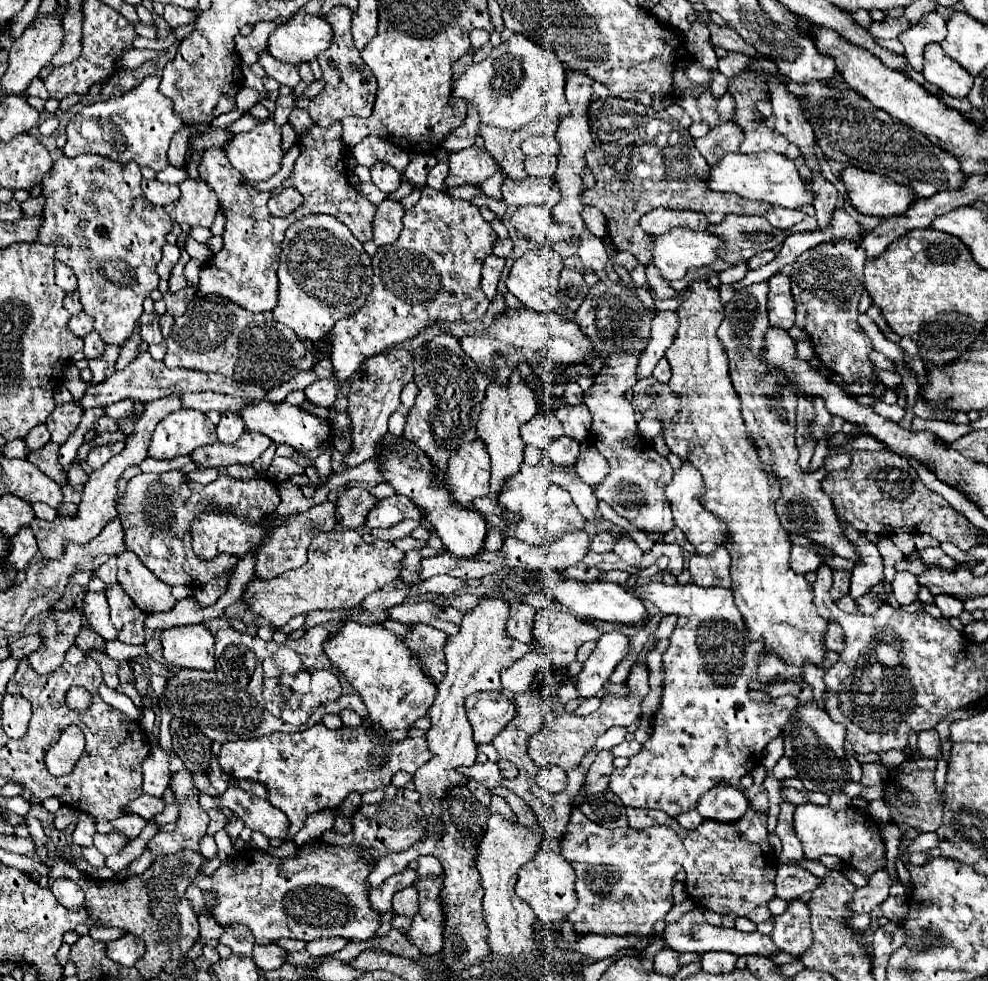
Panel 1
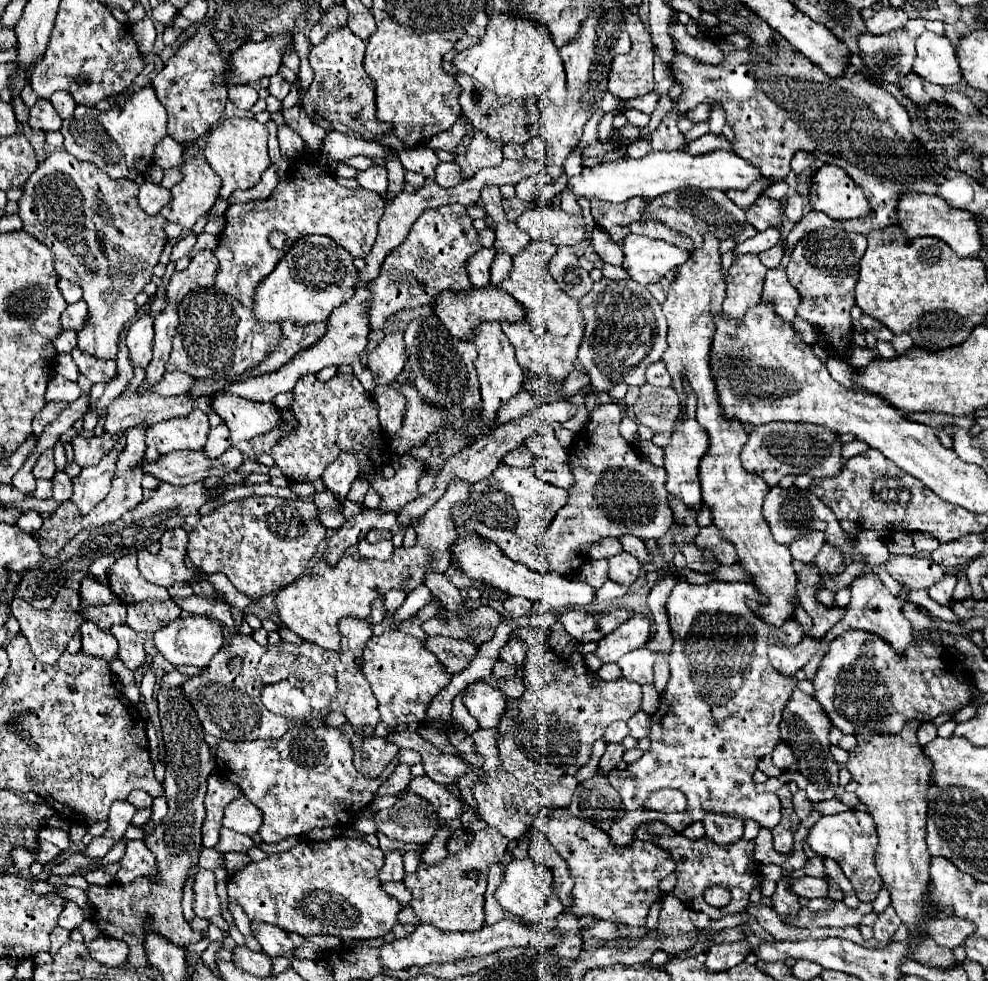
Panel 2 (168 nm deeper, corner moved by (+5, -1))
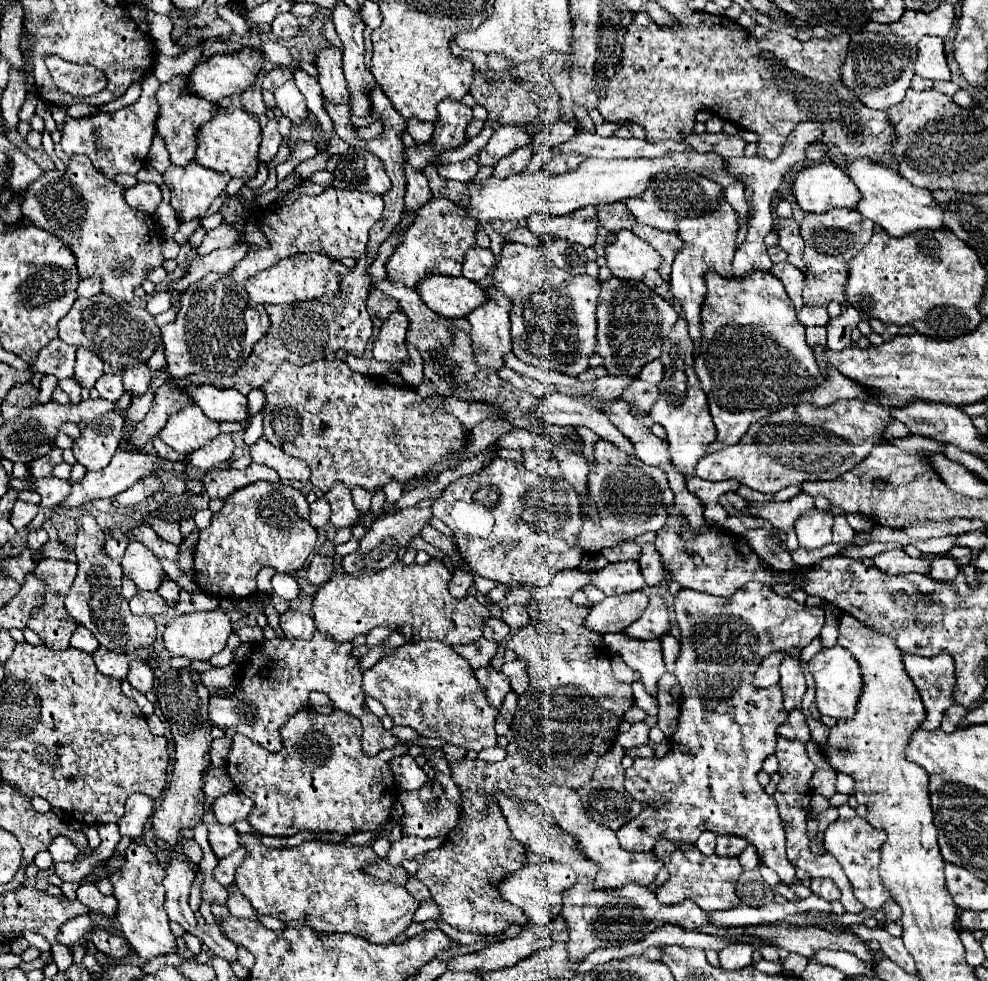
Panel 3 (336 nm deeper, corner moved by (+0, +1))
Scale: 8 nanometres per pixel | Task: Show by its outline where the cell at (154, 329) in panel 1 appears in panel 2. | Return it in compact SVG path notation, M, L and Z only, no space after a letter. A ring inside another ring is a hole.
M144 316L138 322L134 322L126 336L126 346L130 350L130 360L136 366L146 368L152 358L152 346L154 346L154 328L152 318Z

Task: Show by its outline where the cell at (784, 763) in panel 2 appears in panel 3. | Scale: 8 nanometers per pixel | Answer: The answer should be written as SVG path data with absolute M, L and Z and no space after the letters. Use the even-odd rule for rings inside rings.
M791 710L787 722L777 728L777 734L787 736L787 738L791 738L791 740L809 742L809 726L807 726L805 714L803 714L801 710Z

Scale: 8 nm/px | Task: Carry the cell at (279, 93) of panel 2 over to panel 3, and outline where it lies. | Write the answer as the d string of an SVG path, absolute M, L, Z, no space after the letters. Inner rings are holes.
M293 80L285 82L283 86L275 90L275 100L277 100L277 108L281 110L281 114L287 116L293 126L299 126L301 122L309 122L309 108Z

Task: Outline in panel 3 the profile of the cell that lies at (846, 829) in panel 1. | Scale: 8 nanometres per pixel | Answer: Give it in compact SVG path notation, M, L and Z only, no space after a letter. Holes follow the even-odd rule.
M859 816L849 818L849 820L837 818L825 830L823 848L831 856L835 856L837 862L841 864L841 868L845 870L845 874L847 874L851 886L853 886L855 898L865 908L871 908L871 910L879 910L891 898L891 894L887 892L887 888L881 882L881 876L879 876L879 860L881 860L879 848L885 844L885 840L887 840L887 834L883 830L873 828L865 818L859 818Z

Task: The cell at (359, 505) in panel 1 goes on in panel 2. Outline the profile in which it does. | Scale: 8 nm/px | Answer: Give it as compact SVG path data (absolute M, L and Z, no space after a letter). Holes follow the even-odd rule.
M330 490L318 492L314 498L316 506L318 506L318 518L326 528L338 530L346 518L344 518L344 504L336 498L336 494L330 494Z

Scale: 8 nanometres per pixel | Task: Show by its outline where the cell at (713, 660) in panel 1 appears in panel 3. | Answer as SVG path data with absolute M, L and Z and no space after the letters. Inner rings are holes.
M747 582L745 586L741 586L735 596L731 598L717 598L717 596L709 596L709 594L699 594L699 592L691 592L691 590L681 590L679 592L679 598L675 598L675 614L677 614L677 626L679 626L679 632L681 632L681 652L679 652L679 658L677 658L677 664L675 664L675 676L677 676L677 682L683 686L683 694L685 698L681 700L679 708L681 708L681 714L679 714L679 726L677 726L677 732L673 734L673 740L671 740L671 750L665 758L637 758L633 762L631 768L625 770L625 788L627 792L637 800L637 802L643 802L643 804L649 804L649 808L645 808L639 816L635 816L631 822L623 824L619 830L617 830L617 838L621 842L621 846L629 852L653 852L655 848L655 842L659 838L669 838L671 842L683 842L683 844L695 844L699 834L709 830L717 836L739 836L743 840L747 840L749 844L753 844L757 848L757 856L761 860L761 864L765 864L767 868L775 870L779 874L779 878L785 882L785 884L791 884L791 882L797 882L795 880L795 866L787 860L787 854L785 854L785 832L783 832L783 824L781 824L781 818L779 818L779 812L777 812L777 804L775 804L775 798L767 796L763 786L757 782L757 772L761 770L761 764L763 760L773 754L775 750L775 736L777 736L777 728L779 724L783 724L783 720L787 720L787 710L783 706L783 694L781 694L781 688L775 684L771 688L755 688L751 684L753 680L753 674L755 674L755 668L761 664L761 660L771 654L773 650L789 649L791 647L804 648L809 645L813 638L819 636L821 628L825 626L825 612L823 608L819 606L805 606L805 604L799 604L791 598L785 598L785 596L777 596L769 586L761 584L761 582Z

